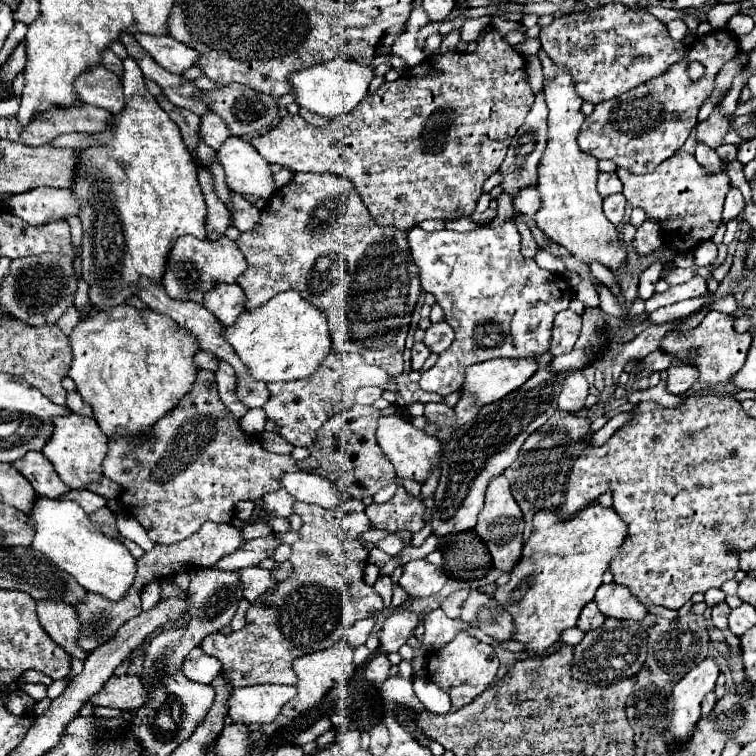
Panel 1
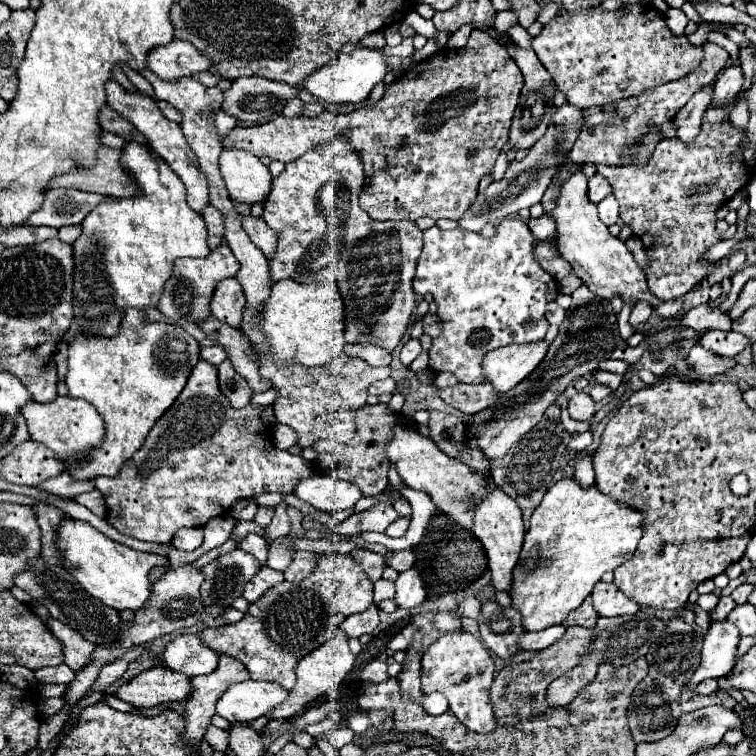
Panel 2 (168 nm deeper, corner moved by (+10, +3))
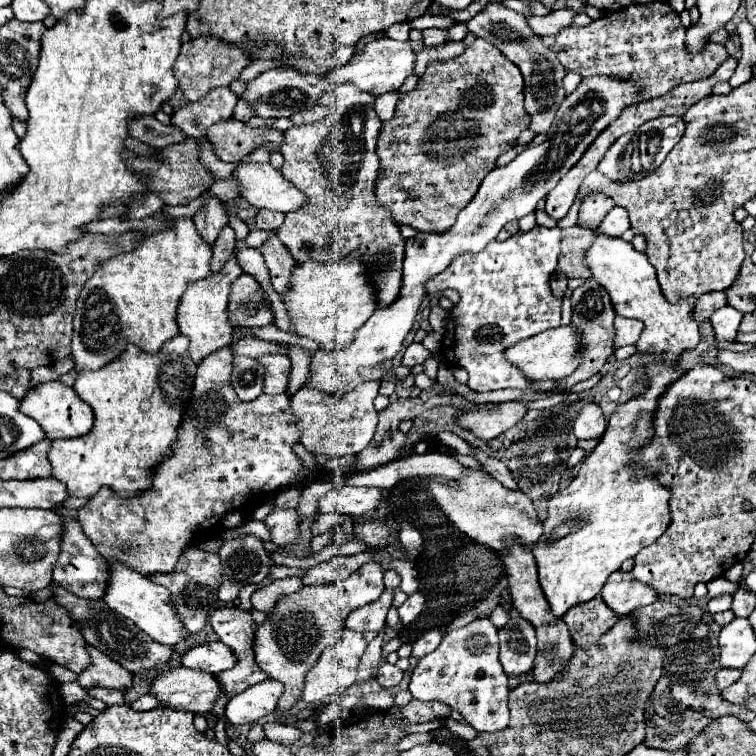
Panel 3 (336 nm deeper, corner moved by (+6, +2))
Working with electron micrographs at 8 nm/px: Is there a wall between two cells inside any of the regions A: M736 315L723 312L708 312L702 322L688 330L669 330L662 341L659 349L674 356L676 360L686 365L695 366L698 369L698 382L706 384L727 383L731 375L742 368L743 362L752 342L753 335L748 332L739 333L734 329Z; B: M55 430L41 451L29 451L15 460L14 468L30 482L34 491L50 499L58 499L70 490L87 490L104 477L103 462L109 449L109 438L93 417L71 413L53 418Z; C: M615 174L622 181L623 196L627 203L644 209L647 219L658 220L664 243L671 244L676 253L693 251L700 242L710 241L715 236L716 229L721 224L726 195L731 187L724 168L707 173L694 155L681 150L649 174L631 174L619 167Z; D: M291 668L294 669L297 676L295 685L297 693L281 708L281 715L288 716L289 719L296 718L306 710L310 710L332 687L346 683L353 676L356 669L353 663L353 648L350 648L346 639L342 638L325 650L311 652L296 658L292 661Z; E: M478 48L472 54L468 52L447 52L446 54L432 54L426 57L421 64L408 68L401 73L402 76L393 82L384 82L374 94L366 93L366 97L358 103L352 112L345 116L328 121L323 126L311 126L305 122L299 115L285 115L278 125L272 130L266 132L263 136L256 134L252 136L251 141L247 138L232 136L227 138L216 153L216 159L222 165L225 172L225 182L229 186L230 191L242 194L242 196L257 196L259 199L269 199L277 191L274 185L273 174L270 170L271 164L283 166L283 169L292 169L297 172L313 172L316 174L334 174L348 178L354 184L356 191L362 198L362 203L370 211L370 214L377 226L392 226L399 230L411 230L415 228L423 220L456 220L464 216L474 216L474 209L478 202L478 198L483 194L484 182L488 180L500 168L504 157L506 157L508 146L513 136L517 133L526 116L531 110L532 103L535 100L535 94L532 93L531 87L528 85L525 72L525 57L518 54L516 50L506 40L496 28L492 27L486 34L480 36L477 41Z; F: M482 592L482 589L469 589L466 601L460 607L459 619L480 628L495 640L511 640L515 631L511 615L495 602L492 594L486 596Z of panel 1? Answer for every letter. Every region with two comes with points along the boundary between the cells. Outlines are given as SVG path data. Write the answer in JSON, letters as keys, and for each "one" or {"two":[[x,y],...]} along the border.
{"A":"one","B":{"two":[[41,451],[59,478],[70,489]]},"C":"one","D":"one","E":{"two":[[251,141],[251,145],[270,164]]},"F":"one"}

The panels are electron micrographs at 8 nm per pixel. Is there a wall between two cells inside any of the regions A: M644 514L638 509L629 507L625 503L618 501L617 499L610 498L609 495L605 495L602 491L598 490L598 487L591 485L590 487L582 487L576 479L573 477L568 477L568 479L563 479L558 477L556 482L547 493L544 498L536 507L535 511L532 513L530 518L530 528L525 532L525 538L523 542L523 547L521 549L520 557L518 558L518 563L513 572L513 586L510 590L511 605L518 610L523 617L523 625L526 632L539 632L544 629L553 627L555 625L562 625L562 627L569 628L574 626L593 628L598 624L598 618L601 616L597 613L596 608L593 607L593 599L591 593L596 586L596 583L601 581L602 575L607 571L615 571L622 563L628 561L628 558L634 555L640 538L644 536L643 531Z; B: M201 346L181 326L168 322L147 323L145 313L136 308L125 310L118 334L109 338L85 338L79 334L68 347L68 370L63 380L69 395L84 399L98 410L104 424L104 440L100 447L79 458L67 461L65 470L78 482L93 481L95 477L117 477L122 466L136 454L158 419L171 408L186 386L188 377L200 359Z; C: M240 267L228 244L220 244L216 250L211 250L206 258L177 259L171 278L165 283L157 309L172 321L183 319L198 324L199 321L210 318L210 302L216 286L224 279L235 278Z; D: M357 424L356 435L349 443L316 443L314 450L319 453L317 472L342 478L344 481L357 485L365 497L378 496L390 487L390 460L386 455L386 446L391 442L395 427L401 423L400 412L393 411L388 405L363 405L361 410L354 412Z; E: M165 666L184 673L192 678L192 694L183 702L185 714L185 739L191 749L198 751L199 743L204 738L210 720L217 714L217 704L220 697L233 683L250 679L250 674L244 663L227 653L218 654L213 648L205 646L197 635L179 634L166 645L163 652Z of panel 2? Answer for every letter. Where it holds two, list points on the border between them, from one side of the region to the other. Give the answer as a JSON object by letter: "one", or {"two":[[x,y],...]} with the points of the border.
{"A":{"two":[[590,596],[586,596],[561,621],[561,624]]},"B":"one","C":"one","D":"one","E":{"two":[[219,654],[217,667],[213,671],[199,674],[192,678]]}}

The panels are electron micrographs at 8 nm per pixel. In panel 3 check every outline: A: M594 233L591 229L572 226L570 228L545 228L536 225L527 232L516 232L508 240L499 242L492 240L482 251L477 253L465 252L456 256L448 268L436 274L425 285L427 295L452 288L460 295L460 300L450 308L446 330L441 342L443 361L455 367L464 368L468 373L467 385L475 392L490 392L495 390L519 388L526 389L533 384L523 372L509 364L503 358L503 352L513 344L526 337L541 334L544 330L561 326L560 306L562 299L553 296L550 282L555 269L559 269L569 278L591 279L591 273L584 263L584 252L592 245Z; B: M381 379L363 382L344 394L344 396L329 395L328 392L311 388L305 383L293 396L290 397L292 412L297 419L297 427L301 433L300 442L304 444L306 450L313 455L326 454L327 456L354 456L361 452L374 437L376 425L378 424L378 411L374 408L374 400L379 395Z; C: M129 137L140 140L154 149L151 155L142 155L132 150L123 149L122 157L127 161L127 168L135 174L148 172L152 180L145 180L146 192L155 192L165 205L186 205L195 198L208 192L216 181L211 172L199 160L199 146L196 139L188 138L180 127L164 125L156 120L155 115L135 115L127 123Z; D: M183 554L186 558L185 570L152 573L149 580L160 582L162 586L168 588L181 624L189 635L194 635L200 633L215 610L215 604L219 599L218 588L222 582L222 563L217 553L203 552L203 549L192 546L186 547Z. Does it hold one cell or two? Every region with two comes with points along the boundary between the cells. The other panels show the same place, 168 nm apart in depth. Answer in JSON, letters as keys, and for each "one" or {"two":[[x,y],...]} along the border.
{"A":{"two":[[561,229],[560,251],[556,260],[557,268]]},"B":"one","C":{"two":[[186,137],[181,141],[154,150]]},"D":"one"}

